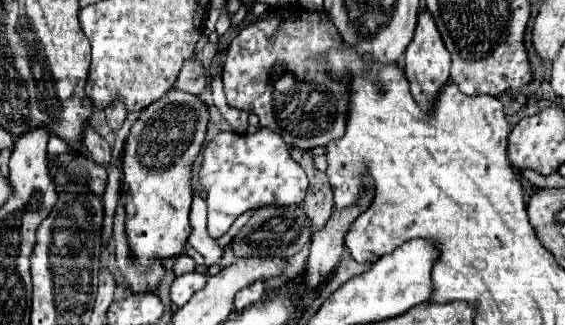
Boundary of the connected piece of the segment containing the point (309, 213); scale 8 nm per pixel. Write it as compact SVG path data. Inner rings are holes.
M294 149L292 157L302 165L302 169L308 175L310 189L308 189L308 195L304 199L304 213L310 221L312 233L318 233L318 229L322 229L322 225L326 225L326 221L330 219L330 213L334 209L330 181L326 177L326 173L318 171L312 165L312 155L306 155L302 149Z

